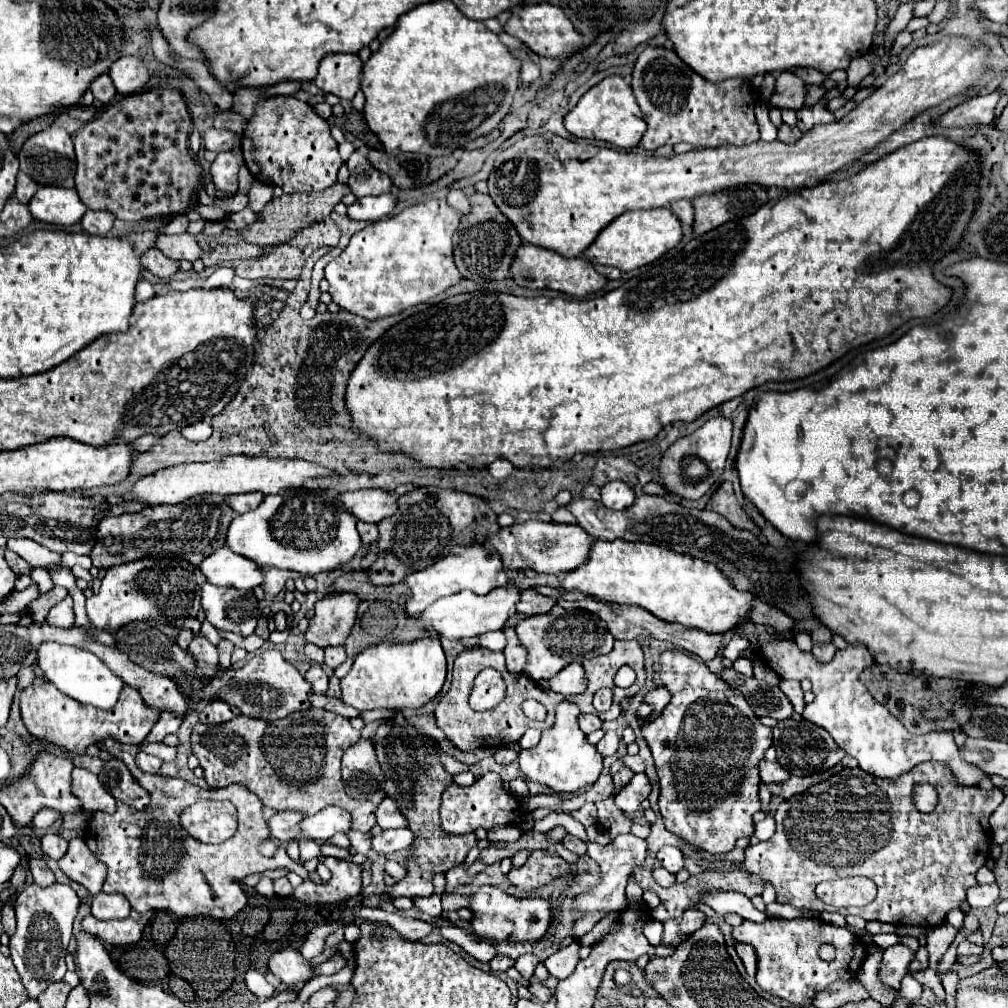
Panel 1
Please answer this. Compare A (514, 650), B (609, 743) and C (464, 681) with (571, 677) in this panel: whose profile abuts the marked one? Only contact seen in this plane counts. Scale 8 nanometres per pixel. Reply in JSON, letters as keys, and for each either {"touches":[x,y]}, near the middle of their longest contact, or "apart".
{"A":"apart","B":"apart","C":{"touches":[558,692]}}

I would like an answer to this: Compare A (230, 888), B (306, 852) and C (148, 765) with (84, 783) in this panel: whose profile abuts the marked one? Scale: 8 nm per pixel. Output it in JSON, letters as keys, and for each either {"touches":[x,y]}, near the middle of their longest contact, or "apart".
{"A":{"touches":[104,811]},"B":"apart","C":"apart"}

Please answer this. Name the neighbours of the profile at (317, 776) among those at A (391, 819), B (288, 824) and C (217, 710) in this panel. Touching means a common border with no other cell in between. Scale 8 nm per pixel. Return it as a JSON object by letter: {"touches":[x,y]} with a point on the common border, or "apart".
{"A":{"touches":[375,815]},"B":{"touches":[293,810]},"C":{"touches":[219,723]}}

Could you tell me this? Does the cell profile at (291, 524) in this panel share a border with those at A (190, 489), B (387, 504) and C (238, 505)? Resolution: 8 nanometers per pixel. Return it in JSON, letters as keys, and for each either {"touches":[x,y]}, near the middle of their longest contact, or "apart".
{"A":{"touches":[282,490]},"B":{"touches":[346,508]},"C":{"touches":[252,510]}}

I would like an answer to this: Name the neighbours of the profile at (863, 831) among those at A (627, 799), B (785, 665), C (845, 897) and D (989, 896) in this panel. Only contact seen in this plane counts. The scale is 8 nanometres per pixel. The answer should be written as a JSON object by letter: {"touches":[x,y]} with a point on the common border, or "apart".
{"A":"apart","B":{"touches":[917,765]},"C":{"touches":[842,878]},"D":{"touches":[967,889]}}

